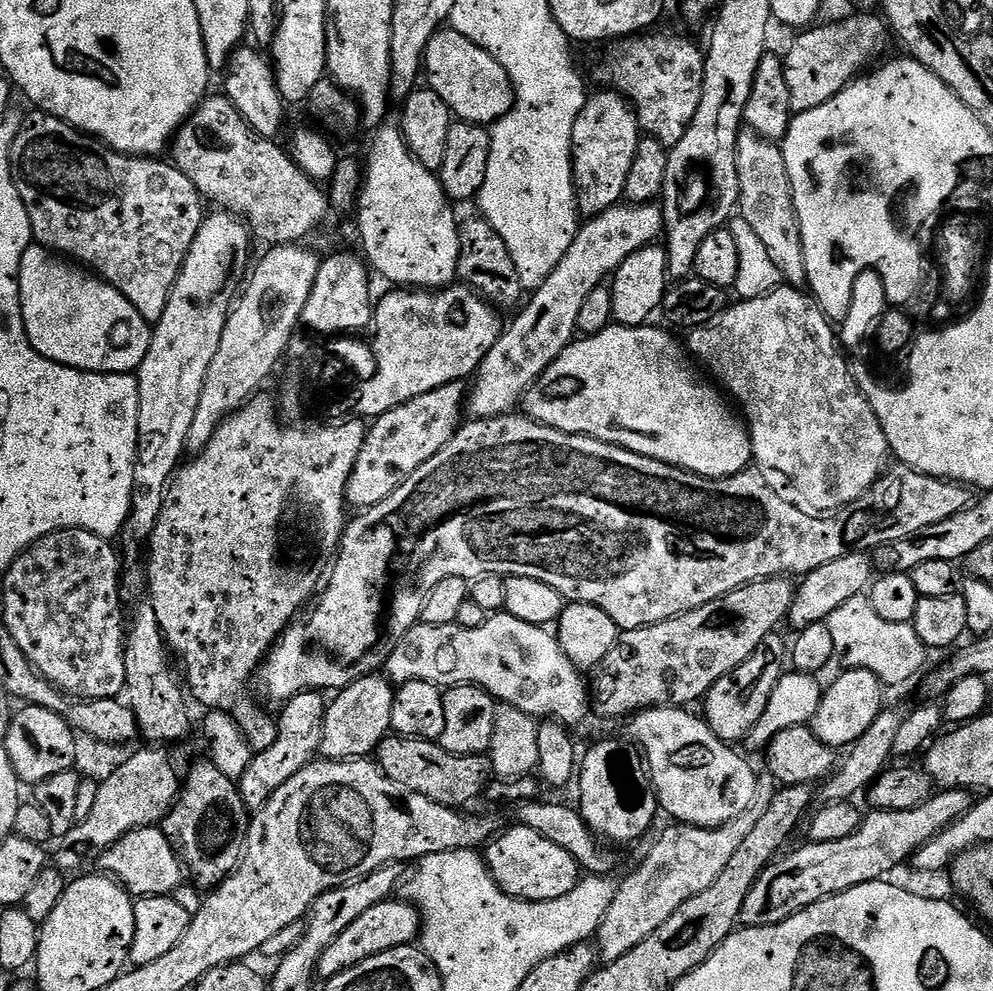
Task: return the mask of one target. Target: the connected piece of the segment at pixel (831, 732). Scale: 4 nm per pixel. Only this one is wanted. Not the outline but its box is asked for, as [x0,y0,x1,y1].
[810,668,886,750]

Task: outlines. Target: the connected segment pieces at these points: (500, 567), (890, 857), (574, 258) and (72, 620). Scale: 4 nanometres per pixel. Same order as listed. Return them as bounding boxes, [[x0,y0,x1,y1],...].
[[254,414,974,702],[740,790,974,928],[466,202,664,422],[2,528,126,701]]

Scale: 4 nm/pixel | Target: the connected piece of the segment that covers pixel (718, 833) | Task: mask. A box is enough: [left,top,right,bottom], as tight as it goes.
[596,802,763,963]

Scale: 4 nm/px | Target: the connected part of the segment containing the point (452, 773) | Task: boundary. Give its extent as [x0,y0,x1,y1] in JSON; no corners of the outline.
[374,734,493,809]

